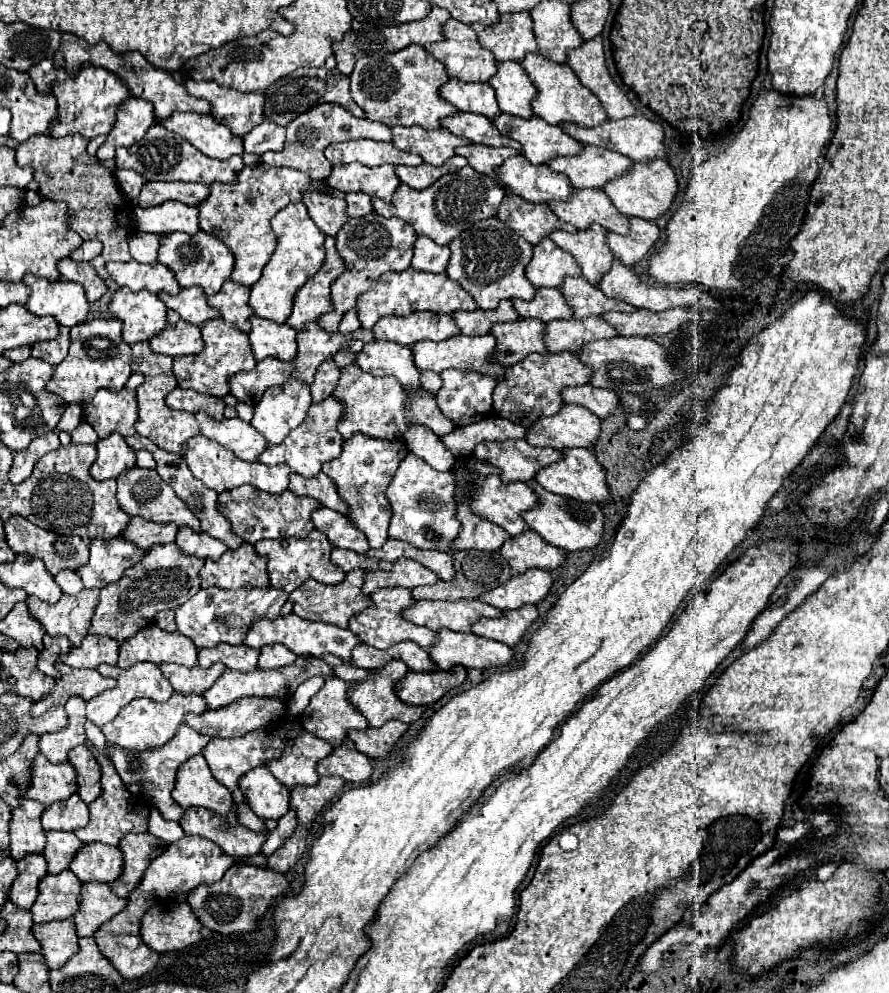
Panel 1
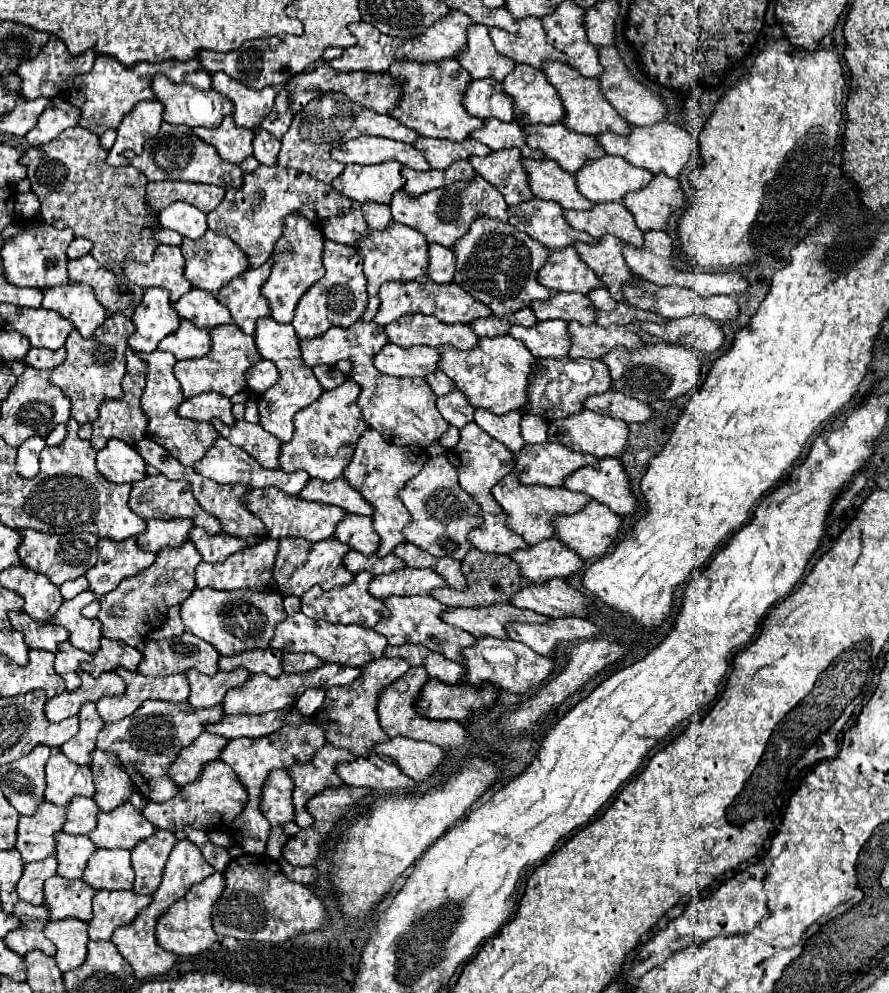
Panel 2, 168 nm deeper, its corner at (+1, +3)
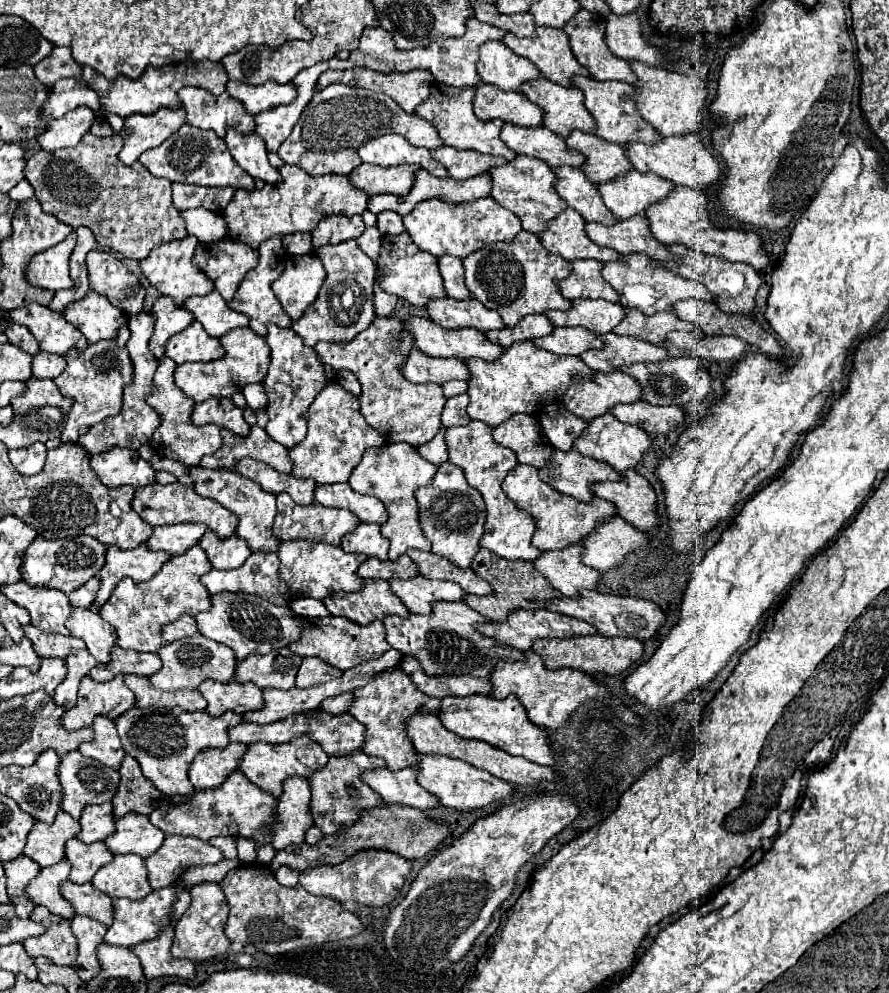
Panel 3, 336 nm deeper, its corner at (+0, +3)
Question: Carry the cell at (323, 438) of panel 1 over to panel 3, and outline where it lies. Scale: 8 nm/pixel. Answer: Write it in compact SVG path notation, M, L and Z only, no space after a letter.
M329 383L313 401L307 413L307 437L289 449L293 459L293 475L297 479L313 479L321 485L347 481L369 447L381 447L385 439L359 413L359 399L347 393L339 383Z

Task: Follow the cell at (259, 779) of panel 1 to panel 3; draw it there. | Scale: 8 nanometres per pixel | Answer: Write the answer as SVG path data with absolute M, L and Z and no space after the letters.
M289 777L283 785L283 795L279 797L279 819L273 825L271 845L279 851L287 845L299 845L305 839L307 829L313 825L311 809L311 785L307 777Z

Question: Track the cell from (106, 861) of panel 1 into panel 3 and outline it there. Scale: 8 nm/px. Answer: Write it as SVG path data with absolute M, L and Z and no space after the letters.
M115 855L109 865L95 873L91 883L111 899L125 897L139 901L153 891L147 881L145 859L139 855Z

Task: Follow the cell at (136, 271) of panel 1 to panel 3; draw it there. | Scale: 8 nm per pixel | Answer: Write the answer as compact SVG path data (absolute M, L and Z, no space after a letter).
M185 237L181 241L171 241L171 243L163 243L157 245L147 259L139 261L143 275L149 279L149 283L153 287L159 289L159 293L169 295L175 299L175 305L183 305L183 301L191 295L207 295L215 289L215 285L211 285L211 279L207 279L203 275L201 269L197 269L197 265L193 265L191 257L195 255L195 249L199 245L199 239L195 237Z

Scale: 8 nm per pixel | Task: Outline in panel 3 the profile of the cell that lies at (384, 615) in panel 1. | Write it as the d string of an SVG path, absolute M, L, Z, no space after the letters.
M439 601L433 605L433 613L431 615L409 615L407 619L403 617L385 617L383 625L387 629L387 643L397 649L401 655L413 655L417 657L419 665L423 667L423 671L427 671L429 675L473 675L473 677L489 677L491 671L495 669L495 665L499 661L525 661L525 653L511 649L503 643L497 643L485 635L481 635L477 631L477 623L487 623L487 619L477 613L475 609L471 609L467 603L459 601L459 603L445 603Z

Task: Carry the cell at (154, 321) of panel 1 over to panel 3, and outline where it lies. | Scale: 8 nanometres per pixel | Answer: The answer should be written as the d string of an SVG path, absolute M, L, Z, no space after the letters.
M159 297L151 313L155 315L155 331L149 341L149 349L157 359L163 359L169 337L173 337L175 333L181 333L187 325L195 321L195 317L185 307L175 305L171 297Z

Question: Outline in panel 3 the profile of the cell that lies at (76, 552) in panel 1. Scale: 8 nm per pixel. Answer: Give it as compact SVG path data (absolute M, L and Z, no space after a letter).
M85 535L75 537L73 541L63 541L63 539L47 541L43 537L37 537L25 551L25 559L21 567L23 581L31 587L51 587L63 593L71 593L101 571L105 563L105 553L107 553L107 547L103 543Z

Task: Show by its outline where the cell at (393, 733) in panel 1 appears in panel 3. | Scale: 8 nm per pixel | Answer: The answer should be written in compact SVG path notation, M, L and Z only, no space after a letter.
M419 755L421 757L421 767L419 767L419 785L425 787L429 793L433 793L443 807L455 809L455 811L469 811L469 809L483 809L491 803L503 801L513 795L513 787L503 781L493 777L487 771L481 771L465 761L459 759L449 759L449 757L429 757L429 755Z

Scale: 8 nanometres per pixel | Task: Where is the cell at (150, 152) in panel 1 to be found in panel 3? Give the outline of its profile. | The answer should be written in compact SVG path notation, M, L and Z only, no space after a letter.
M183 125L177 133L173 133L167 141L163 141L159 147L147 149L139 161L155 175L169 181L179 183L193 183L193 185L205 185L205 187L233 187L233 189L245 189L253 191L255 181L251 175L247 175L231 157L227 143L215 135L215 131L203 131L191 125Z

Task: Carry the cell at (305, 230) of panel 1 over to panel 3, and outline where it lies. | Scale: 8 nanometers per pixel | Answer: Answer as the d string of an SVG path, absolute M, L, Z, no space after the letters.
M315 253L291 255L285 261L285 269L273 283L273 293L295 321L317 299L317 293L325 281L325 269Z

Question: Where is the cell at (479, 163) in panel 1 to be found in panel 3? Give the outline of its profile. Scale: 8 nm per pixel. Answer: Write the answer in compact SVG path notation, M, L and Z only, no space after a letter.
M519 155L515 161L509 161L503 167L491 169L489 175L493 179L491 197L501 207L513 211L521 219L523 229L533 235L541 235L547 229L549 221L555 219L555 215L559 215L561 209L567 207L567 203L555 191L555 181L557 181L555 171L547 163L543 163L541 159Z

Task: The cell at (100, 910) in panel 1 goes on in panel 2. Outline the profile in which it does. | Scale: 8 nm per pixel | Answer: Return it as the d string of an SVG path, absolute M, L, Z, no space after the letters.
M96 891L92 919L88 921L88 937L92 941L110 941L114 929L130 923L150 899L150 895L136 895L132 891Z

